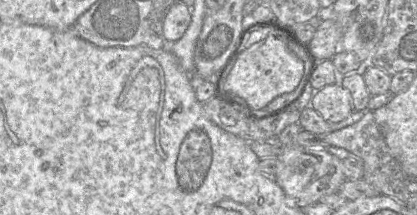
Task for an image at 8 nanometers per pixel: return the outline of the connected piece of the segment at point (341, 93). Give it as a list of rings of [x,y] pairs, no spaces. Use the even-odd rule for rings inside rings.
[[[341,83],[327,85],[315,91],[310,107],[327,122],[336,123],[347,118],[353,111],[352,98]]]

